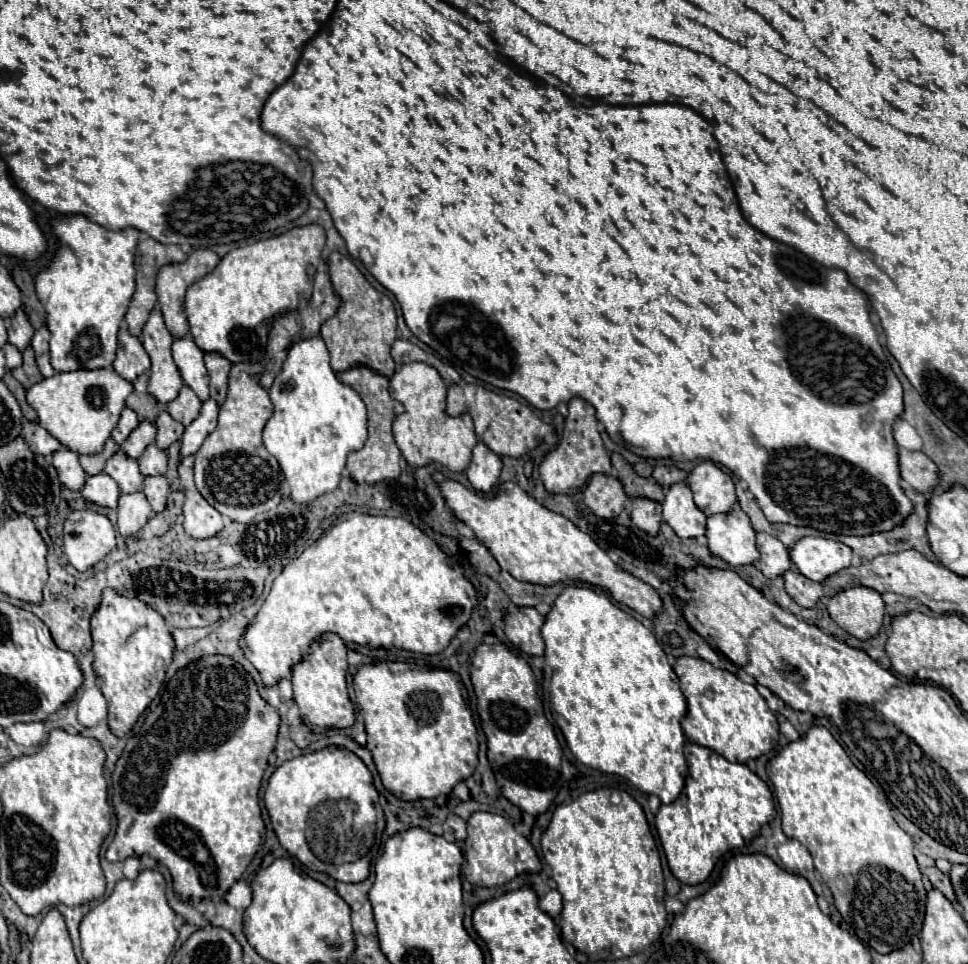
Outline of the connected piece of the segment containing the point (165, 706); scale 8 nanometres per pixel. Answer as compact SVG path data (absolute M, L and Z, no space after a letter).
M214 655L208 659L200 659L196 663L190 663L186 669L178 671L166 685L160 703L154 705L146 719L142 729L128 739L120 759L116 761L114 773L112 773L112 805L116 811L116 835L114 841L110 843L108 851L106 851L106 859L116 863L116 861L124 861L128 857L140 857L140 855L150 855L154 857L160 865L168 867L170 875L172 875L172 889L174 895L188 901L192 897L198 899L210 899L214 903L222 901L224 893L242 877L242 873L246 871L246 867L250 865L250 861L254 859L254 855L258 853L260 845L262 845L262 837L264 837L264 821L262 821L262 813L258 807L258 789L260 789L260 781L262 775L268 767L268 757L274 751L276 745L276 735L278 735L278 727L280 727L280 715L274 707L270 707L256 691L256 683L254 679L242 669L238 667L232 659L222 657L222 655Z

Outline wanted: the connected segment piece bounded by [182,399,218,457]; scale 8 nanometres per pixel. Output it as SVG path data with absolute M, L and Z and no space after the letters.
M212 399L202 403L202 411L196 421L192 421L182 437L182 457L196 455L196 451L202 447L204 439L216 429L218 423L218 407Z

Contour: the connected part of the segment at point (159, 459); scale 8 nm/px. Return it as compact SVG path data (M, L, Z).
M156 445L146 447L144 455L138 459L142 475L166 475L166 453Z

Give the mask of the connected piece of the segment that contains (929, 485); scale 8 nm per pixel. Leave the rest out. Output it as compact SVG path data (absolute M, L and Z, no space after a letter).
M898 447L900 451L900 475L906 483L910 483L916 491L920 493L932 493L932 489L938 485L940 481L940 471L938 471L938 465L926 457L924 453L914 453L914 451L904 451L902 447Z

